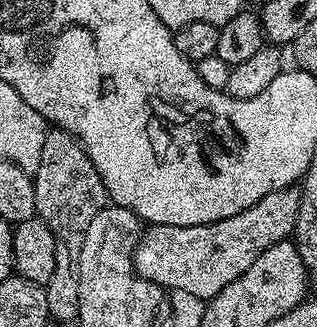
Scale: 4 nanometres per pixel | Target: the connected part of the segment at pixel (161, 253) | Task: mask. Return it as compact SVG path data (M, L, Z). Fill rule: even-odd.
M297 186L276 188L255 206L247 206L231 218L199 226L163 226L155 224L144 229L141 241L133 251L133 268L144 280L160 284L166 290L195 294L209 301L223 286L235 282L263 254L279 242L292 237L299 218L301 190Z

